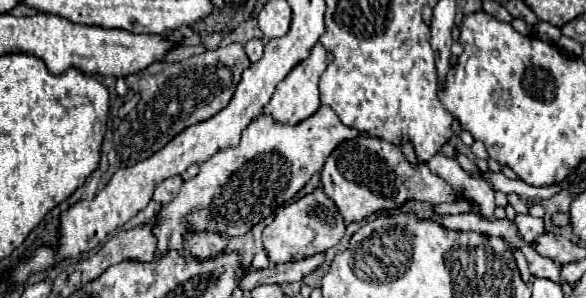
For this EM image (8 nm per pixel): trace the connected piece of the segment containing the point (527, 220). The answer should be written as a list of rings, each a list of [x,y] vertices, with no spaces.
[[[516,215],[516,223],[518,223],[518,231],[522,233],[522,237],[528,243],[534,243],[540,235],[546,233],[544,219],[538,219],[538,217],[532,217],[532,215]]]

